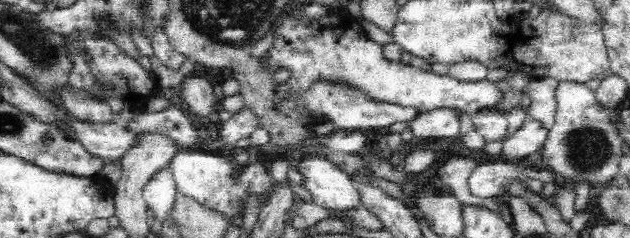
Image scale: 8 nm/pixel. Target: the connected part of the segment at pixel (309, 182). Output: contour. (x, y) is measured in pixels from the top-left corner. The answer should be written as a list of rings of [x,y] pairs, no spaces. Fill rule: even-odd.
[[[305,156],[297,169],[304,177],[305,189],[311,193],[312,202],[316,205],[340,212],[355,210],[360,205],[358,190],[350,176],[326,158]]]

